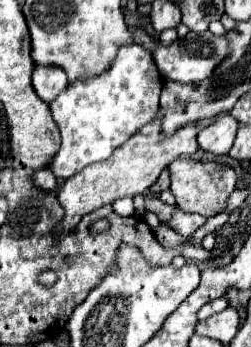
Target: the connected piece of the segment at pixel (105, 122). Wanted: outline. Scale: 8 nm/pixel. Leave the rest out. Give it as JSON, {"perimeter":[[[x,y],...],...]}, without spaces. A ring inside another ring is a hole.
{"perimeter":[[[139,43],[121,45],[117,57],[103,73],[67,83],[67,87],[49,103],[63,141],[61,149],[47,163],[47,169],[57,179],[69,179],[83,167],[111,157],[121,143],[155,119],[161,87],[163,79],[151,53]]]}

